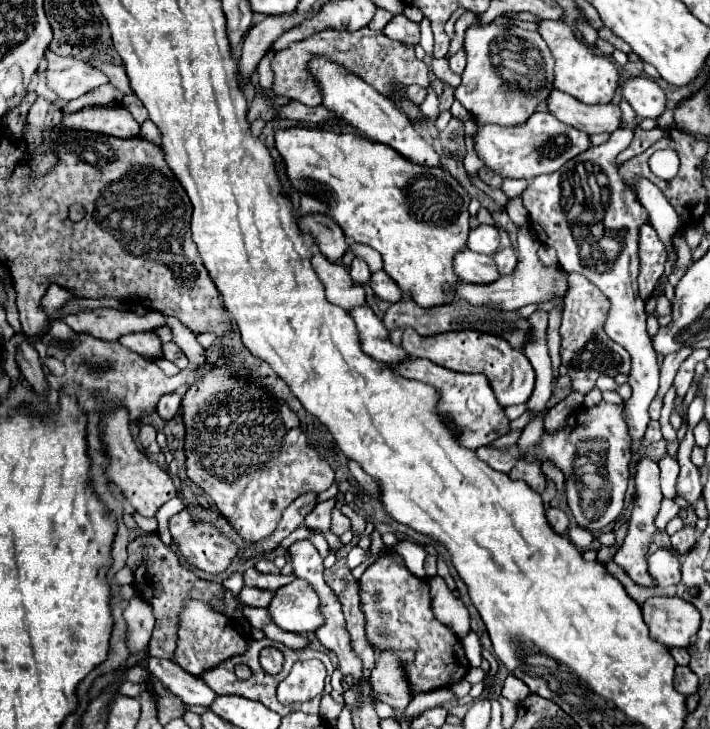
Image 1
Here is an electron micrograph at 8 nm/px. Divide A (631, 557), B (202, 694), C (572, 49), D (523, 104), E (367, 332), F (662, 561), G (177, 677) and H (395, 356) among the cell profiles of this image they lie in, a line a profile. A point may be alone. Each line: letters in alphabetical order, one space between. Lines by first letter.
A
B G
C
D
E H
F

